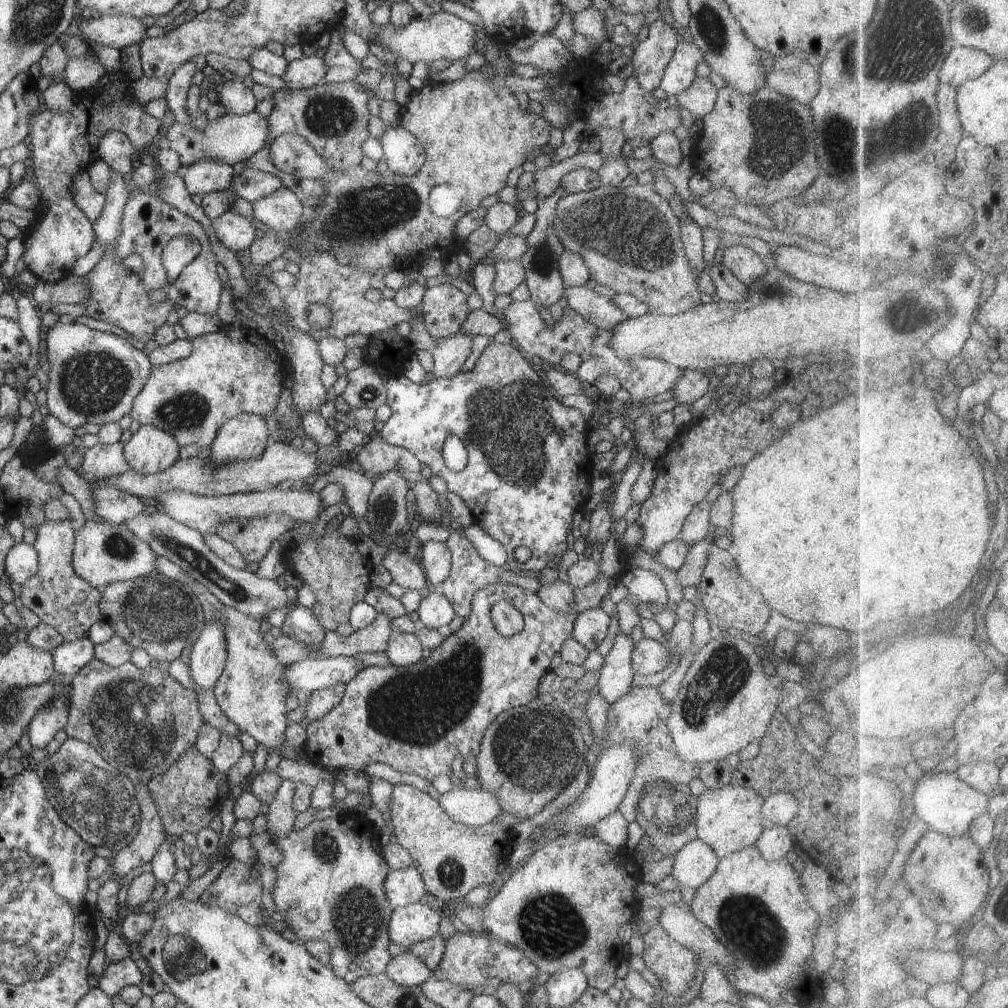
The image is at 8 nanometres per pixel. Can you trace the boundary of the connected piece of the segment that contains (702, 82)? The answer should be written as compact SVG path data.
M697 77L672 102L686 108L694 118L703 117L714 108L718 91L709 78Z

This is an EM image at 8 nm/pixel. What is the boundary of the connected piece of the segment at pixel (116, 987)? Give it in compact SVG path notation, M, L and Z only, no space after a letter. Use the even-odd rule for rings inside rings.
M134 957L106 966L104 974L98 980L98 988L108 997L119 994L125 986L139 986L142 982L142 972L134 962Z

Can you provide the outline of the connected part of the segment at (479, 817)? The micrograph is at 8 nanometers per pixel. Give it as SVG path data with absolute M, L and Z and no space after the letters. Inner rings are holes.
M454 786L453 790L440 796L439 804L454 822L470 827L486 825L504 814L500 800L480 788L468 790Z

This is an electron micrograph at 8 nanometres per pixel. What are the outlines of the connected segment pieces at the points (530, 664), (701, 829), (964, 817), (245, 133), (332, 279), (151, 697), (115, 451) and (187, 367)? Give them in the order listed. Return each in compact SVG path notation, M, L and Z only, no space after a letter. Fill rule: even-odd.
M602 572L594 582L574 594L574 602L568 610L548 608L536 593L508 585L492 584L482 588L472 598L470 615L462 628L444 638L440 646L427 652L425 658L410 666L362 668L345 685L342 701L324 718L312 720L306 728L304 754L308 762L321 765L334 772L341 770L363 772L366 765L384 763L401 773L413 773L432 781L439 775L452 775L452 762L456 756L464 759L478 757L486 728L502 713L528 704L539 695L540 679L550 669L555 654L571 638L572 626L578 614L590 608L600 608L601 601L610 594L615 582ZM500 600L508 600L523 615L523 630L510 637L498 634L491 612Z
M731 782L720 788L705 790L697 798L695 823L698 840L708 844L720 859L754 845L767 825L761 812L764 801L753 788Z
M926 772L922 780L918 780L918 788L916 788L916 810L918 814L938 832L942 834L950 834L950 836L962 836L970 832L970 826L974 822L974 818L980 818L982 814L988 812L990 806L990 796L984 792L978 792L974 786L966 784L960 780L958 774L930 774Z
M255 111L244 115L230 113L222 116L218 122L207 124L204 130L198 130L191 123L175 121L168 128L165 138L170 142L170 149L178 154L181 166L190 168L200 158L210 158L234 167L235 164L248 160L250 156L260 151L260 148L264 148L268 138L268 120Z
M305 250L302 254L304 262L297 264L300 268L295 275L296 284L294 284L294 287L286 288L283 291L283 298L288 316L292 318L293 326L300 328L306 334L310 334L316 341L327 337L344 340L346 336L356 333L370 337L376 332L388 330L393 324L423 318L422 312L419 312L419 310L416 312L414 308L402 308L393 300L381 300L376 303L366 300L364 294L371 287L370 280L375 274L372 270L360 270L360 268L354 268L354 266L340 265L334 260L332 252ZM312 304L324 304L324 306L330 308L330 314L333 314L334 319L328 328L316 330L308 322L306 310Z
M93 659L74 675L70 691L69 716L64 730L69 738L86 742L86 744L92 746L92 749L96 750L104 760L110 762L112 766L118 766L118 770L120 770L122 774L126 774L134 784L147 784L154 774L164 774L166 770L169 770L170 766L188 750L188 746L195 745L199 737L200 726L202 726L203 723L204 720L199 710L199 699L197 698L196 692L181 686L176 678L172 678L168 671L159 669L156 663L145 669L140 669L133 663L126 662L126 664L122 664L122 666L110 667L108 664L104 664L104 662Z
M98 442L82 456L82 468L76 470L78 476L86 478L88 484L95 485L98 480L118 476L131 469L124 457L124 445L121 442L104 445Z
M247 326L241 327L238 330L233 327L221 327L220 330L216 330L216 332L212 332L212 334L190 337L190 340L192 340L192 353L187 358L183 360L174 359L162 365L153 366L151 378L145 383L144 389L140 390L140 394L136 396L129 416L132 417L133 420L140 422L140 425L152 424L152 426L156 426L156 428L160 428L164 430L164 432L170 432L170 434L176 438L176 442L178 442L178 446L180 447L196 444L198 448L202 448L202 453L206 453L208 448L210 448L210 444L214 442L216 432L220 429L220 426L225 424L228 420L231 420L234 416L248 413L256 414L256 416L260 416L260 418L267 419L268 416L274 414L283 388L283 381L286 376L288 376L288 367L285 363L285 358L281 356L281 354L278 354L274 343Z

